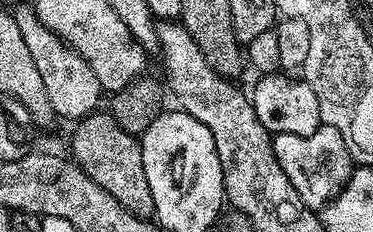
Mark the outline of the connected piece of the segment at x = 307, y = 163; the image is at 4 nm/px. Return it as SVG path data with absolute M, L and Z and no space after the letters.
M322 126L314 134L275 134L272 136L272 150L278 166L286 174L290 186L302 198L302 202L313 210L323 209L348 185L354 171L352 155L338 130Z

